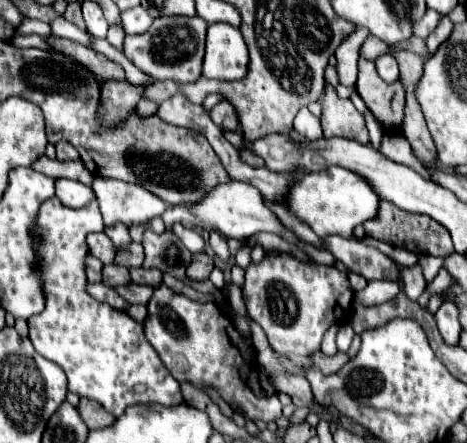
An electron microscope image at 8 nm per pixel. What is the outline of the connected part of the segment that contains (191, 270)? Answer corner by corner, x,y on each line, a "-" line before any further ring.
199,253
199,255
193,255
191,259
191,265
187,267
187,277
189,279
195,279
195,281
205,281
209,277
209,273
213,271
213,259
207,257
205,253

